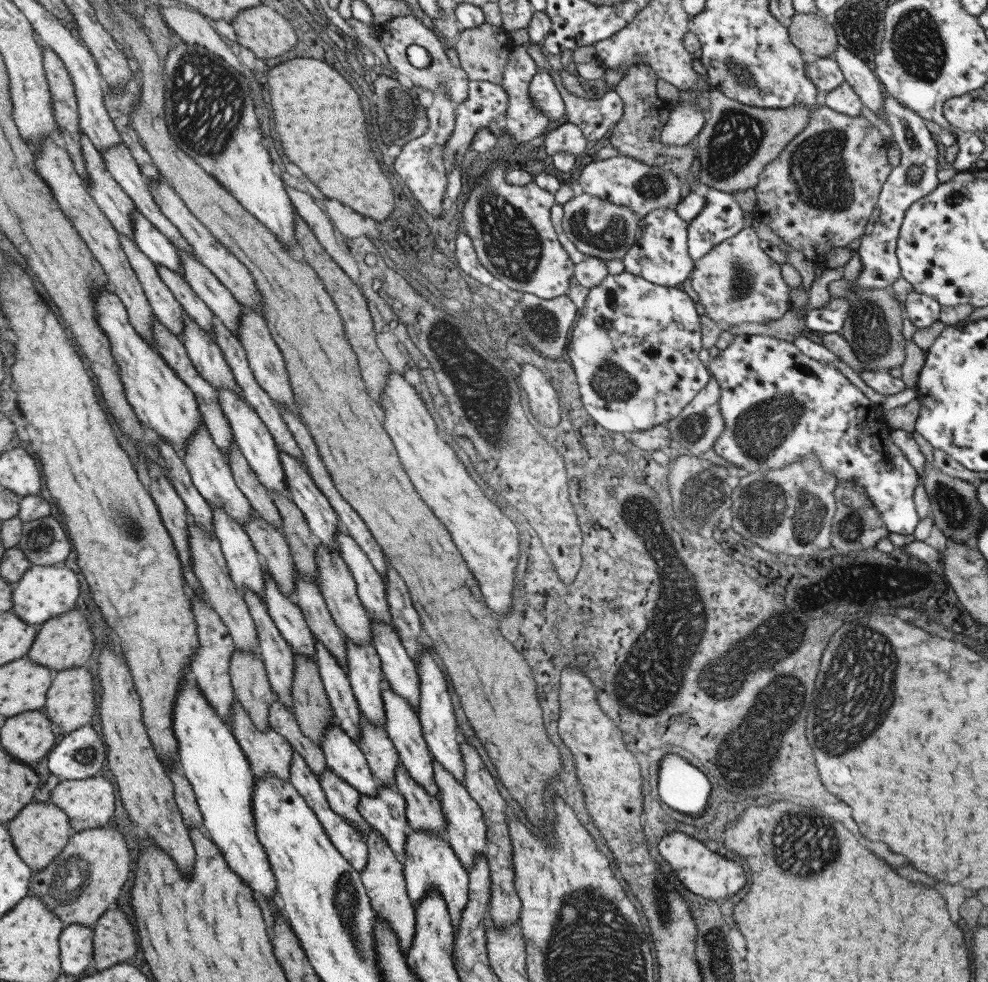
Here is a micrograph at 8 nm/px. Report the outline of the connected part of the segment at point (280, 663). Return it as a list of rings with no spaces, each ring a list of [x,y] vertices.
[[[246,590],[242,593],[242,596],[247,602],[250,614],[252,615],[258,637],[258,656],[261,658],[262,663],[265,665],[267,677],[269,678],[272,690],[275,692],[276,699],[281,703],[284,703],[291,711],[293,706],[293,700],[291,697],[291,688],[293,683],[295,655],[291,646],[283,639],[283,636],[279,633],[276,623],[272,620],[270,613],[268,612],[265,601],[259,596],[256,596],[254,592]]]

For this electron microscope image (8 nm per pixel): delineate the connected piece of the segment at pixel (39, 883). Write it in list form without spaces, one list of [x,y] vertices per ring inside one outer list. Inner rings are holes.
[[[88,828],[80,832],[74,832],[63,851],[41,871],[33,873],[31,876],[29,890],[51,910],[66,925],[81,924],[90,926],[104,914],[104,911],[116,906],[120,890],[132,870],[130,863],[130,848],[124,840],[122,834],[109,828]]]

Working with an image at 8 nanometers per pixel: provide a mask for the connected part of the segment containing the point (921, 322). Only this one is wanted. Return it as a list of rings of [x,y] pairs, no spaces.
[[[911,291],[906,294],[903,307],[906,309],[906,317],[916,328],[928,328],[939,320],[943,306],[925,294]]]

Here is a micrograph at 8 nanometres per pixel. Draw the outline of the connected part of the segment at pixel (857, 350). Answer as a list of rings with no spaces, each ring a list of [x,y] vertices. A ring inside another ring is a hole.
[[[842,278],[828,285],[827,291],[834,298],[847,298],[849,307],[848,318],[845,319],[843,337],[850,343],[856,358],[865,364],[863,370],[888,370],[902,365],[905,360],[907,340],[903,335],[903,314],[899,300],[893,295],[891,288],[857,289],[854,281]]]

